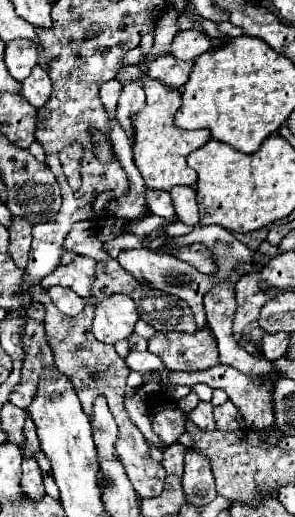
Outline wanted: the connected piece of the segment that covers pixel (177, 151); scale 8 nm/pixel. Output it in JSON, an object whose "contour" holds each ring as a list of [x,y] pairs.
{"contour":[[[148,75],[142,79],[142,87],[146,91],[146,107],[134,115],[134,163],[140,169],[146,187],[170,191],[174,185],[194,185],[196,183],[196,171],[186,165],[186,157],[202,147],[210,139],[208,129],[196,129],[186,131],[174,125],[174,113],[178,111],[182,103],[182,93],[164,85],[158,79],[150,79]]]}

